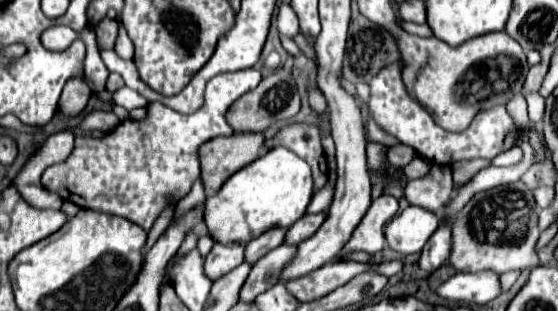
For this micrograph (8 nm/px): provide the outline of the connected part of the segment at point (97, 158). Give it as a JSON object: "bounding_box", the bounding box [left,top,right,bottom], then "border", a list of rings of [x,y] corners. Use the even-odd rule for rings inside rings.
{"bounding_box":[40,68,260,232],"border":[[[254,68],[218,74],[208,80],[204,106],[194,114],[178,114],[160,102],[150,102],[148,114],[142,120],[124,120],[102,138],[76,136],[74,150],[66,162],[58,162],[44,170],[40,182],[62,200],[70,200],[80,208],[124,216],[150,232],[156,218],[172,202],[184,198],[200,176],[200,144],[216,136],[234,134],[224,114],[232,102],[254,90],[258,82],[260,72]]]}

